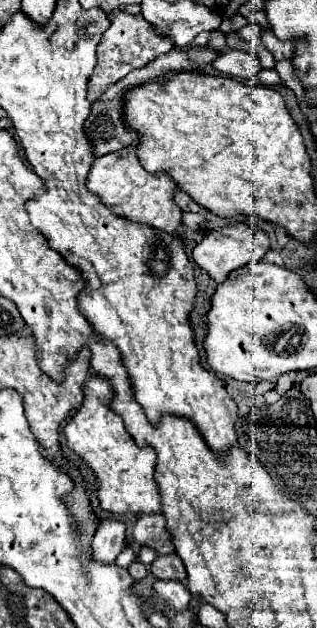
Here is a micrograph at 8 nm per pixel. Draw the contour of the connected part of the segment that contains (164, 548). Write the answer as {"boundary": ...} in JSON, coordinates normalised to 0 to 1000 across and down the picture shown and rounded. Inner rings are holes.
{"boundary":[[[438,820],[420,839],[420,858],[438,868],[489,874],[502,884],[546,881],[539,855],[514,839],[514,820]]]}

